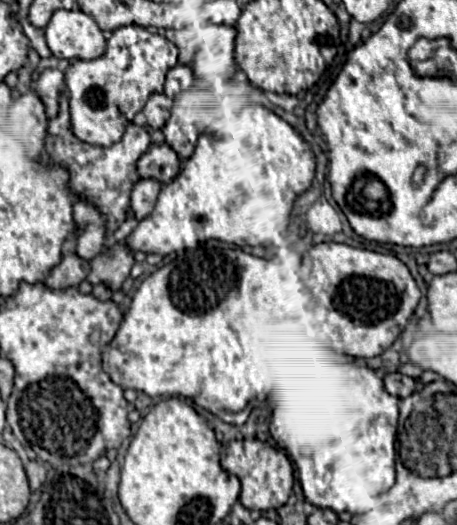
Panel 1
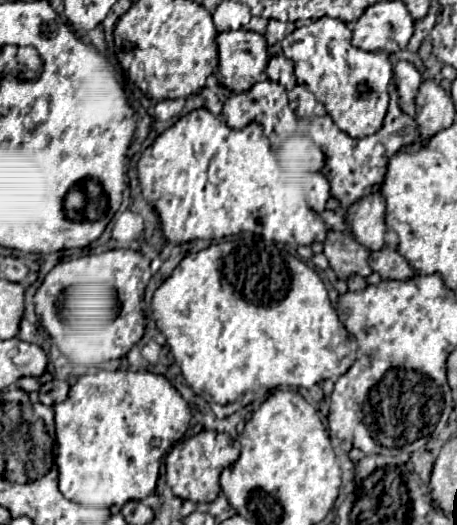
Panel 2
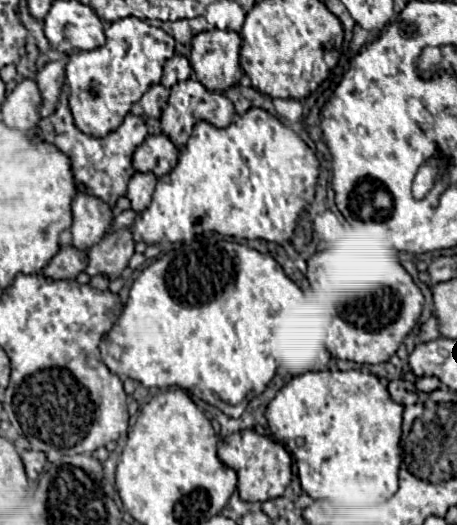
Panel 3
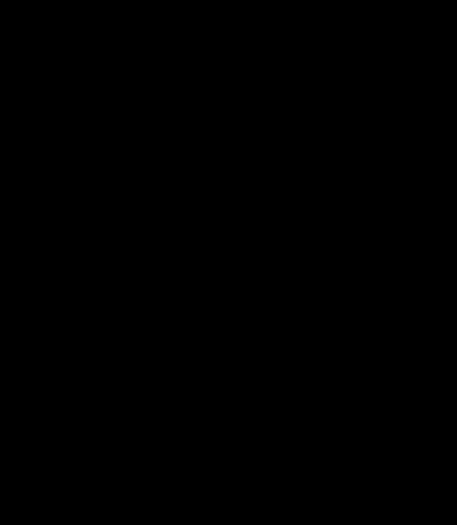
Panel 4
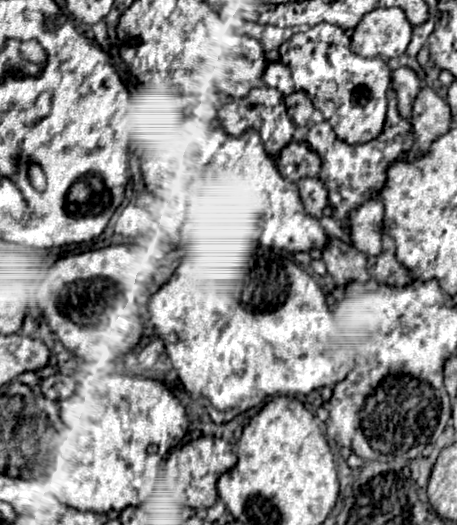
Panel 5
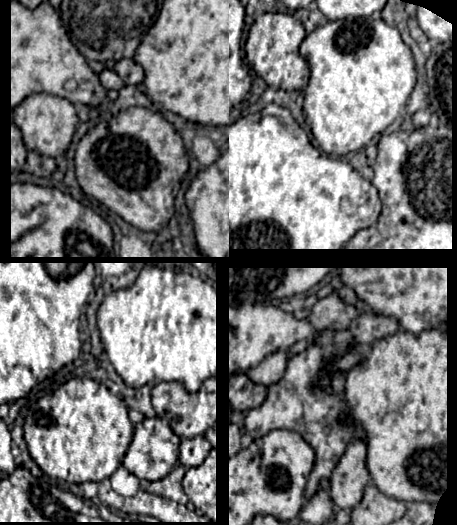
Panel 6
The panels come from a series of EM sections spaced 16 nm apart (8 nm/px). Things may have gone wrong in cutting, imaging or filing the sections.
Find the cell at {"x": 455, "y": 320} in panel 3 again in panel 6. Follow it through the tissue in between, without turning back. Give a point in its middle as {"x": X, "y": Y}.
{"x": 47, "y": 122}

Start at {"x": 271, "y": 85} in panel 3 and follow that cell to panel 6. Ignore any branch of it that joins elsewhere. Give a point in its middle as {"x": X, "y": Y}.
{"x": 83, "y": 435}

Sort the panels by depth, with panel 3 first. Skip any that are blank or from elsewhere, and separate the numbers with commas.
3, 2, 5, 1, 6

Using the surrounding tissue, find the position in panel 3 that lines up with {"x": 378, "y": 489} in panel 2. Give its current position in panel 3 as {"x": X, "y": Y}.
{"x": 78, "y": 489}

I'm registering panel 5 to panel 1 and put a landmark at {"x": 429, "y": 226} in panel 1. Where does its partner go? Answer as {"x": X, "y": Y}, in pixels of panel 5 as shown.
{"x": 26, "y": 227}

